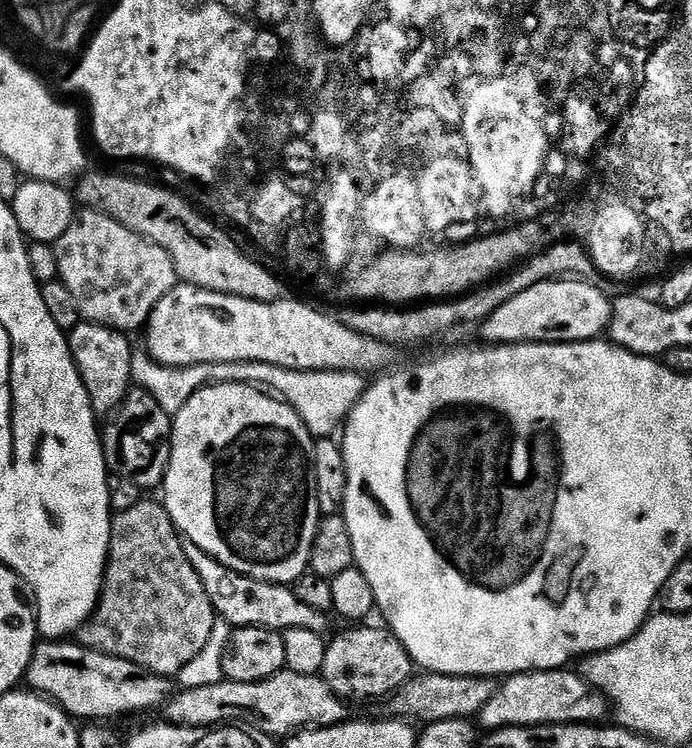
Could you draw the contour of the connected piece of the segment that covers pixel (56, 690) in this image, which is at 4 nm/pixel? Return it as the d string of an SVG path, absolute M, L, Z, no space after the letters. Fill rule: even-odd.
M41 639L37 643L30 658L26 684L31 691L53 700L77 721L84 720L80 722L112 722L115 716L159 709L168 703L174 692L169 677L142 670L142 666L134 666L134 662L95 652L67 639Z

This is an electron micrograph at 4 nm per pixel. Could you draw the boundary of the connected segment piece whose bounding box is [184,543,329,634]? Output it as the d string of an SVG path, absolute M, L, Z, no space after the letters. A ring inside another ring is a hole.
M185 543L184 553L190 558L190 566L202 578L202 586L206 586L206 594L210 594L210 602L214 606L217 617L238 628L270 628L283 630L286 628L301 628L327 633L329 617L323 612L312 609L302 602L292 592L291 587L283 584L271 584L265 580L255 580L249 576L238 574L222 562L218 562L210 554L206 554L198 546Z

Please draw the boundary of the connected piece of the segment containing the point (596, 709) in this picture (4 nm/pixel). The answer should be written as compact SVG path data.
M551 668L545 672L519 672L516 676L501 679L493 698L480 712L478 724L489 732L543 724L596 724L609 712L607 698L597 688L589 686L579 671Z

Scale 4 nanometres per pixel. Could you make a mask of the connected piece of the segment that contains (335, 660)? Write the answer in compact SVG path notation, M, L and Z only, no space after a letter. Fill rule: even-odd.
M352 626L349 632L340 632L336 637L328 640L328 649L326 650L326 662L322 662L320 675L324 677L326 686L345 702L352 700L380 700L392 695L398 691L401 686L414 675L414 665L410 654L402 646L402 642L387 627L364 628L368 626Z

